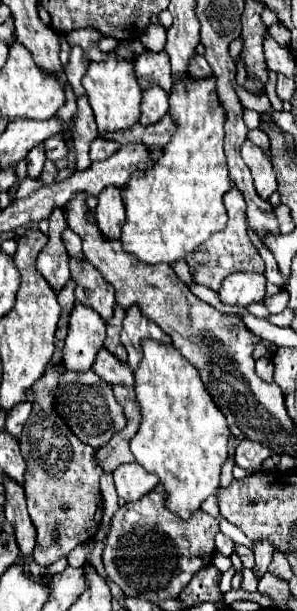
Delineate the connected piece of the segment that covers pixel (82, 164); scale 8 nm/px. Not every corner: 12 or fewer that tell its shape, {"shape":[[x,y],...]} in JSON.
{"shape":[[77,99],[73,123],[77,169],[91,165],[89,145],[97,137],[93,109]]}

